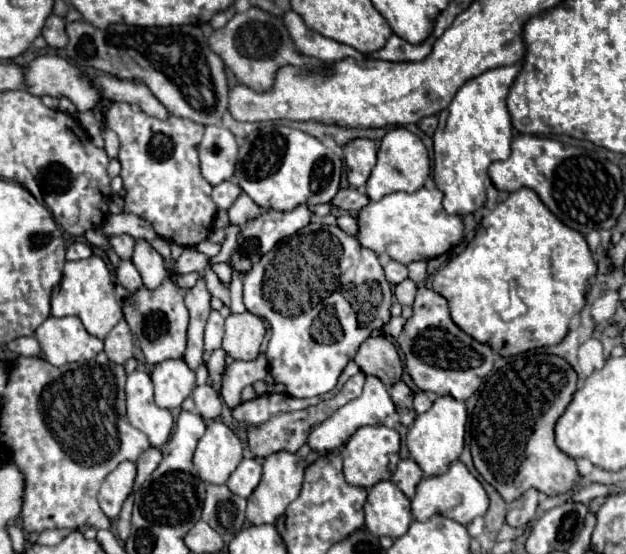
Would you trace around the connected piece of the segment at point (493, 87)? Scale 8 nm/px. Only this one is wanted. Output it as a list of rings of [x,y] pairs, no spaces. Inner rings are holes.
[[[521,64],[501,66],[465,82],[447,108],[443,130],[433,134],[433,182],[443,192],[447,214],[467,216],[486,201],[487,170],[495,160],[507,160],[511,154],[511,116],[507,112],[507,92],[519,74]]]

